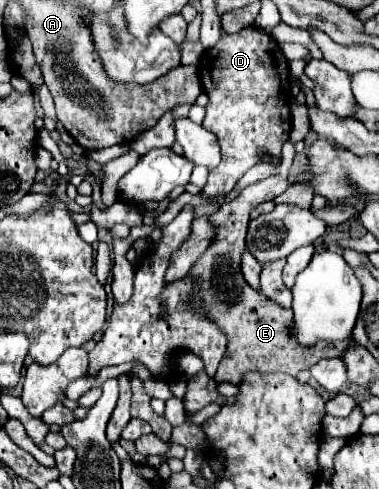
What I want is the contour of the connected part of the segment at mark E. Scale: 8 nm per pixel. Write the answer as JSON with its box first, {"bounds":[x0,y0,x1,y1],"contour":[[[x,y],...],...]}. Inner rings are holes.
{"bounds":[189,176,349,384],"contour":[[[295,176],[281,178],[265,178],[261,182],[255,182],[247,186],[239,198],[235,198],[229,204],[219,206],[215,214],[211,214],[211,222],[219,226],[219,234],[215,234],[215,242],[211,242],[211,248],[203,252],[203,258],[195,262],[189,270],[189,274],[195,274],[199,278],[199,290],[195,290],[195,306],[207,306],[207,314],[211,314],[211,322],[219,322],[223,326],[223,332],[227,334],[227,354],[223,356],[215,382],[233,382],[237,384],[239,378],[249,370],[259,372],[287,372],[295,376],[301,370],[309,370],[313,364],[317,364],[323,358],[335,358],[343,352],[343,348],[349,344],[349,340],[341,342],[319,342],[317,346],[297,346],[293,338],[289,336],[291,326],[291,310],[279,306],[277,302],[271,302],[269,298],[263,298],[257,290],[253,290],[239,270],[241,256],[245,250],[245,234],[249,226],[249,214],[251,210],[267,200],[273,200],[275,196],[283,194],[291,184]]]}

